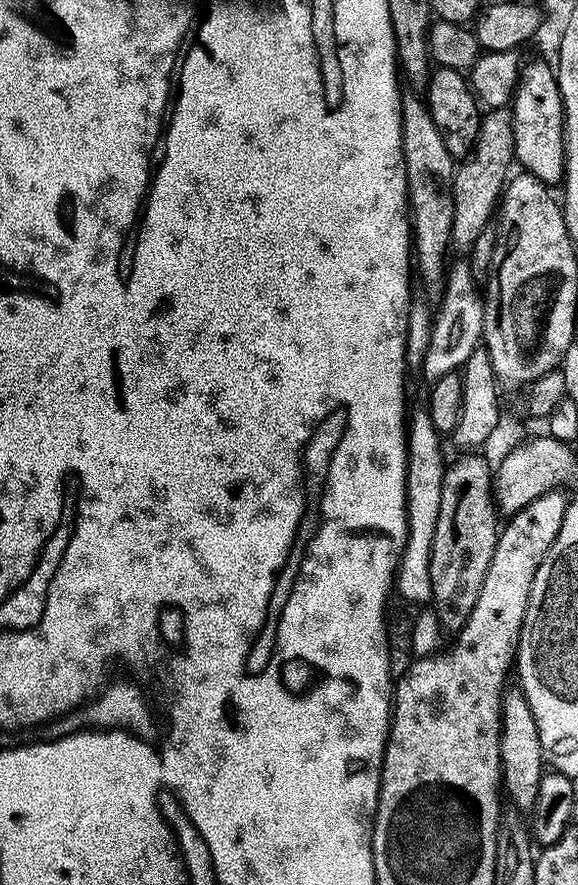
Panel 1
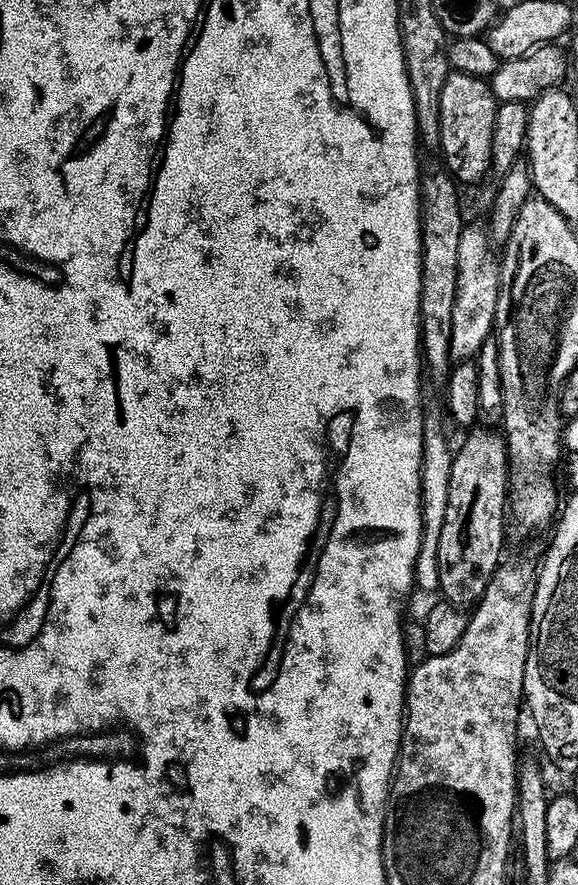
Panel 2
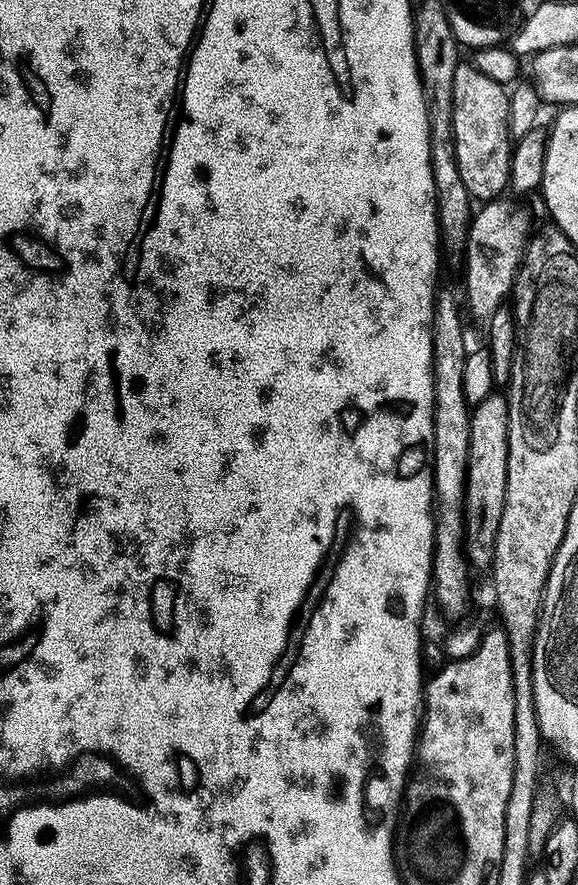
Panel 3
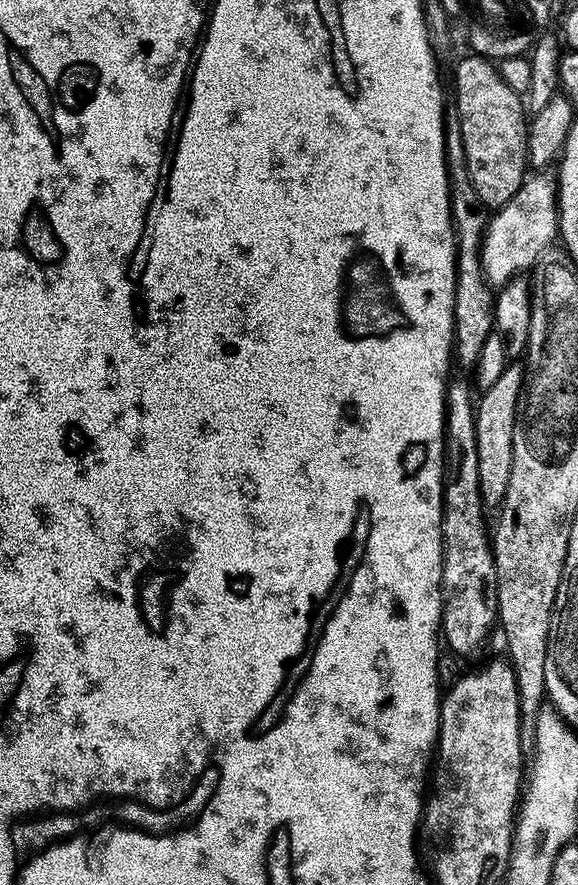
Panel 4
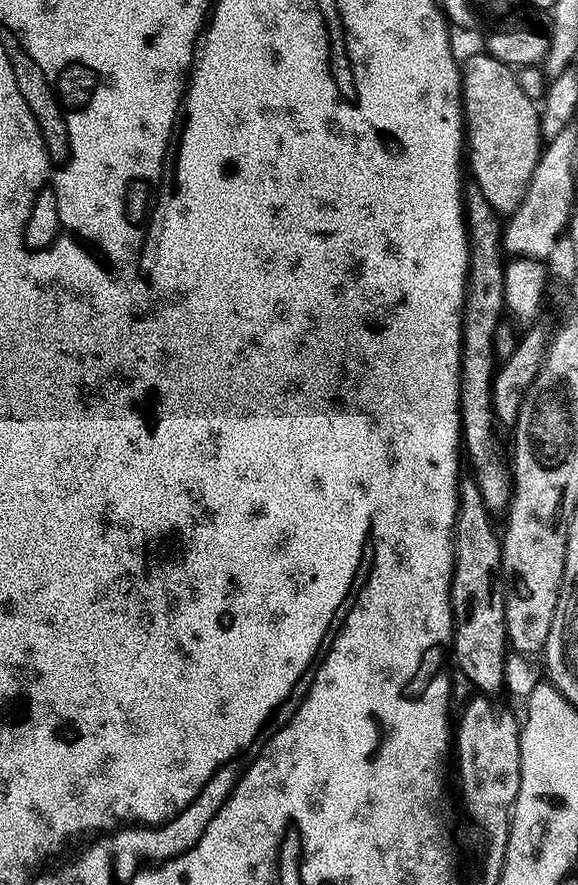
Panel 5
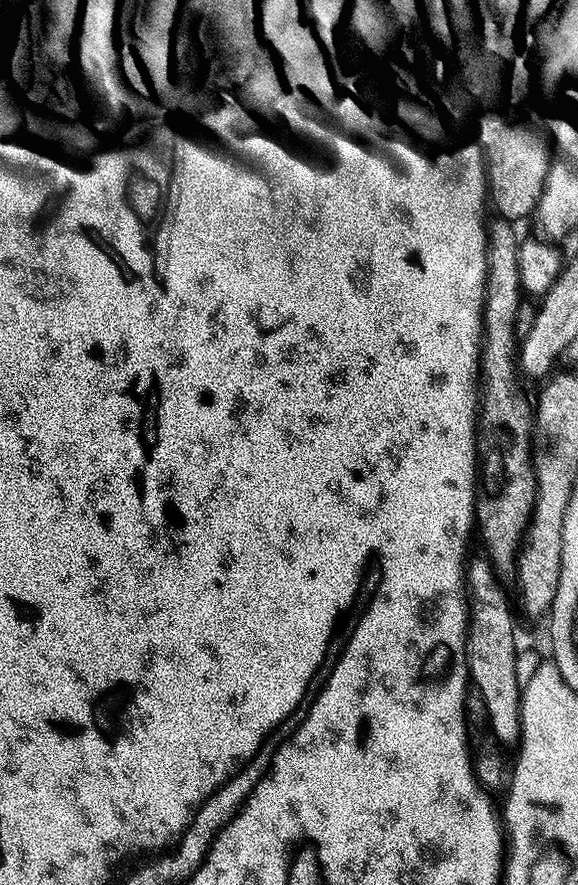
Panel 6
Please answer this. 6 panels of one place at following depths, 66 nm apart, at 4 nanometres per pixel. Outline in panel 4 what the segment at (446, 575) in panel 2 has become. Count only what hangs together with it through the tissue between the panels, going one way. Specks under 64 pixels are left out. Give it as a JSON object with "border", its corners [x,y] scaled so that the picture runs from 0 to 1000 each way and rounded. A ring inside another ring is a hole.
{"border":[[[881,410],[869,418],[867,426],[855,432],[855,436],[832,442],[820,456],[830,562],[837,569],[844,572],[849,572],[849,569],[851,572],[863,572],[872,566],[875,549],[882,545],[889,477],[893,476],[896,450],[907,435],[907,423],[908,419],[898,410]]]}

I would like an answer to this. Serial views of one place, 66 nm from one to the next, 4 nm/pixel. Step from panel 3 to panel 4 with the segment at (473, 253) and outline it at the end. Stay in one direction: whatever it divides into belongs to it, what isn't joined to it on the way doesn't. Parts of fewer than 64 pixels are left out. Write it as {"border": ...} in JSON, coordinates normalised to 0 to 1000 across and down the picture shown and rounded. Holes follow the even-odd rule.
{"border":[[[952,192],[926,193],[908,200],[889,224],[849,243],[839,258],[830,295],[846,321],[867,325],[891,311],[919,304],[945,287],[945,280],[957,271],[960,273],[965,263],[967,209],[960,195]]]}

